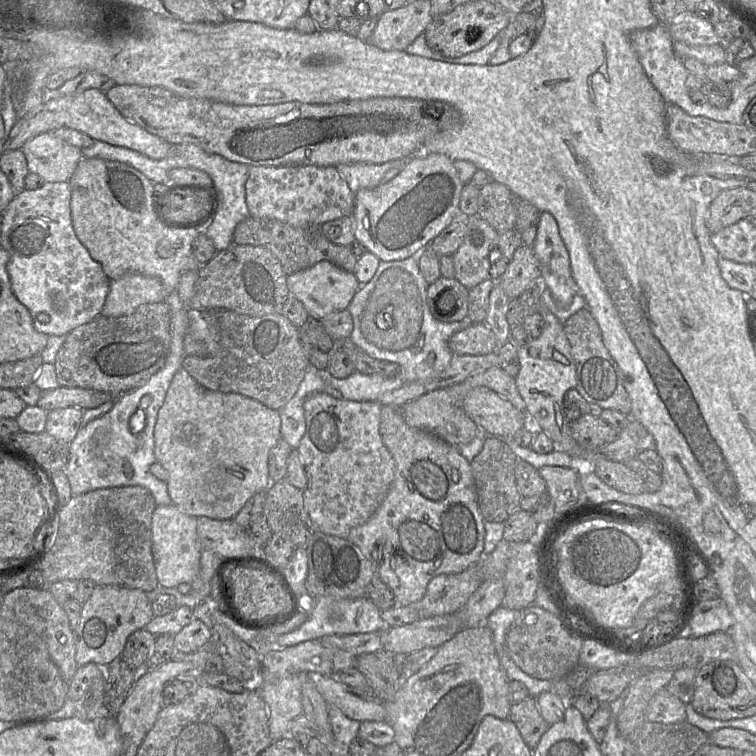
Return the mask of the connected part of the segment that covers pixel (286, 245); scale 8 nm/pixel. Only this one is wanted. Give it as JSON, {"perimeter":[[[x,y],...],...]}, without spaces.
{"perimeter":[[[251,216],[235,227],[233,244],[267,248],[278,259],[287,276],[307,269],[323,260],[329,261],[341,269],[355,274],[358,259],[352,253],[349,246],[334,244],[329,241],[323,235],[321,225],[295,227],[275,219],[260,219]]]}

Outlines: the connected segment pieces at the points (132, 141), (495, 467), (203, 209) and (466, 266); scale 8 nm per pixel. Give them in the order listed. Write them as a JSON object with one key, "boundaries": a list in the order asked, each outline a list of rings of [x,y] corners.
{"boundaries":[[[[88,89],[79,94],[47,100],[44,110],[66,113],[67,128],[82,132],[92,140],[106,142],[137,151],[151,159],[160,160],[168,156],[173,145],[157,135],[151,134],[139,125],[125,119],[104,93],[96,89]]],[[[488,435],[481,452],[470,462],[477,491],[479,510],[487,522],[503,523],[518,508],[521,495],[515,478],[517,456],[499,437]]],[[[170,189],[164,196],[159,212],[169,225],[192,222],[205,217],[211,209],[211,198],[207,191]]],[[[478,215],[469,216],[466,234],[452,255],[455,278],[471,289],[490,278],[491,251],[497,250],[499,233]]]]}

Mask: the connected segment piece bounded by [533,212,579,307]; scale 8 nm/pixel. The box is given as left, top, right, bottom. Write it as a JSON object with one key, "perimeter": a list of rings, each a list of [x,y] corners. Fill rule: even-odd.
{"perimeter":[[[549,212],[540,214],[533,249],[541,263],[542,286],[550,289],[560,306],[569,306],[579,289],[572,276],[569,253],[557,221]]]}

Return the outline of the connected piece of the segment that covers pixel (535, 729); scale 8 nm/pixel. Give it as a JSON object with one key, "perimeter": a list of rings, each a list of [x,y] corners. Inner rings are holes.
{"perimeter":[[[532,696],[513,703],[509,719],[517,726],[523,740],[532,750],[537,747],[541,737],[550,727],[539,712],[536,698]]]}

